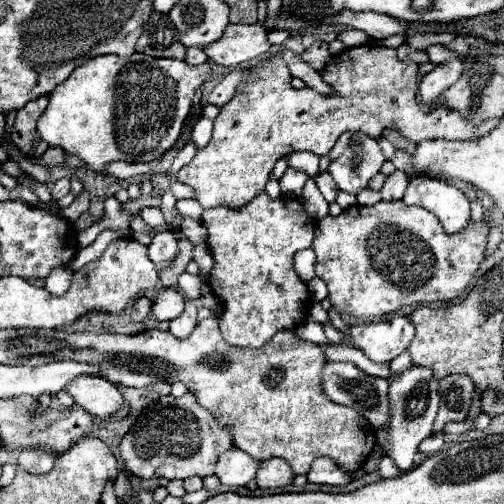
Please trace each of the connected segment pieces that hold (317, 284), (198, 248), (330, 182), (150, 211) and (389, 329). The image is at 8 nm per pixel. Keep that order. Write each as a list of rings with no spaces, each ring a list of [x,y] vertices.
[[[312,280],[312,282],[308,282],[308,288],[310,288],[310,292],[312,292],[312,298],[318,300],[318,302],[328,296],[328,288],[326,288],[326,284],[324,284],[322,280]]]
[[[196,244],[196,246],[194,246],[194,258],[192,258],[192,260],[198,264],[202,276],[208,276],[208,274],[212,272],[214,262],[212,262],[212,256],[210,256],[206,244]]]
[[[328,172],[314,176],[314,182],[318,184],[318,188],[320,188],[322,196],[324,196],[328,202],[336,202],[336,196],[338,196],[338,186],[334,184],[334,178],[332,178]]]
[[[142,208],[140,214],[142,214],[144,222],[146,222],[152,230],[156,230],[156,228],[160,228],[160,226],[164,224],[164,218],[162,218],[160,208]]]
[[[390,314],[378,322],[348,324],[342,334],[372,362],[392,362],[410,346],[414,326],[408,316]]]

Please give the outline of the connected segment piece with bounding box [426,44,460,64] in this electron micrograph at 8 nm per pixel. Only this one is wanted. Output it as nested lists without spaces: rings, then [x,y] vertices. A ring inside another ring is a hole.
[[[428,46],[426,48],[426,54],[428,54],[428,58],[430,58],[430,62],[446,62],[446,58],[452,58],[452,56],[460,56],[460,54],[456,54],[456,52],[452,52],[452,50],[448,50],[448,48],[444,48],[444,46]]]

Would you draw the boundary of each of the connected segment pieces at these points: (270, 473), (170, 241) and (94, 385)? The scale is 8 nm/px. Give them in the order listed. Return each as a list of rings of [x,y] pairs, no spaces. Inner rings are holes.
[[[268,458],[260,464],[260,470],[256,472],[256,484],[262,490],[274,490],[274,488],[286,488],[292,484],[292,470],[288,468],[288,462],[280,458]]]
[[[164,230],[154,234],[152,244],[148,246],[148,256],[154,264],[166,264],[170,260],[174,260],[178,254],[178,244],[174,238],[174,232]]]
[[[78,376],[66,386],[66,392],[72,394],[76,404],[100,418],[112,416],[124,406],[124,396],[120,394],[118,386],[104,378]]]

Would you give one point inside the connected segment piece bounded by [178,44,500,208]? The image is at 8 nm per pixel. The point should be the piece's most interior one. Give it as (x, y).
(372, 90)

